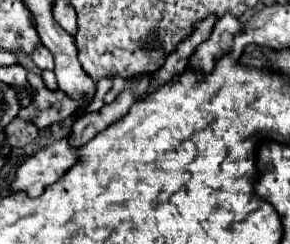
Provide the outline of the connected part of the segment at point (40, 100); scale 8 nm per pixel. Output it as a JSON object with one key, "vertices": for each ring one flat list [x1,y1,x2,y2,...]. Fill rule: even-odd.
{"vertices":[[28,73,28,83,32,85,34,95,32,95,30,103,24,109,20,109,18,119,30,121,38,129,44,129,52,123,58,123,58,121,66,119,68,115,72,115,76,111,78,101,72,101,60,89,56,89,56,91,48,89,40,75]]}

